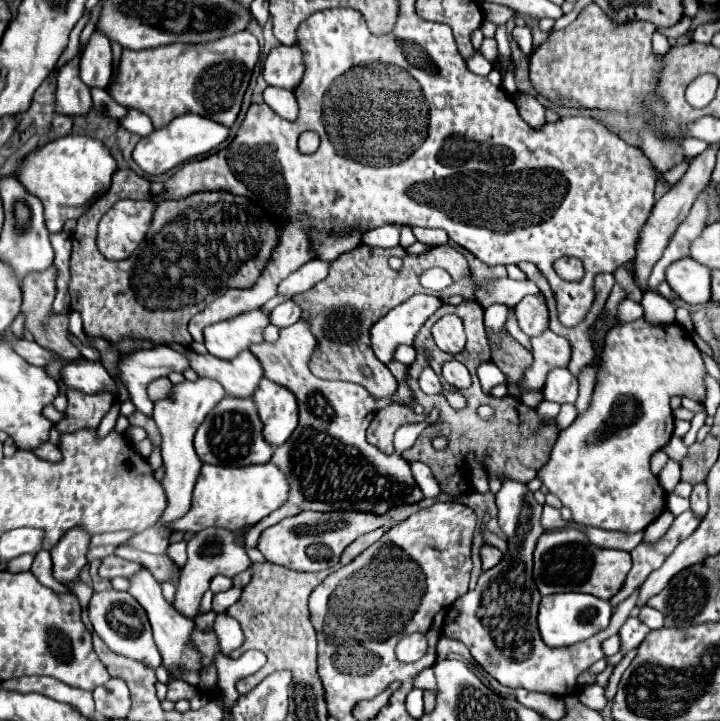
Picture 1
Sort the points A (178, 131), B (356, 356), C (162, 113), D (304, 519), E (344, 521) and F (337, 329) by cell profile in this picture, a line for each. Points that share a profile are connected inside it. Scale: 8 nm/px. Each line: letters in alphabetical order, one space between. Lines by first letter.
A
B F
C
D E

